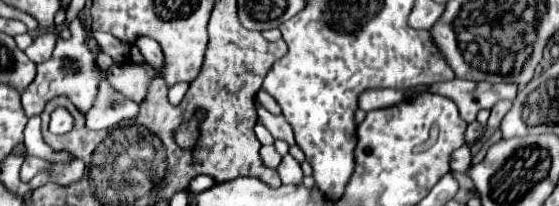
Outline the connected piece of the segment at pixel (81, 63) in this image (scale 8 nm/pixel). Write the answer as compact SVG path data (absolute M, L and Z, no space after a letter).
M79 20L71 22L69 30L71 30L71 38L67 38L67 40L59 38L57 40L57 46L53 50L53 58L49 58L49 62L43 62L37 66L37 78L21 96L21 104L23 104L27 118L39 116L43 112L45 104L57 96L69 98L69 102L73 102L73 106L81 114L87 114L91 110L95 98L97 98L101 74L95 68L95 54L87 46L87 32L83 30Z

